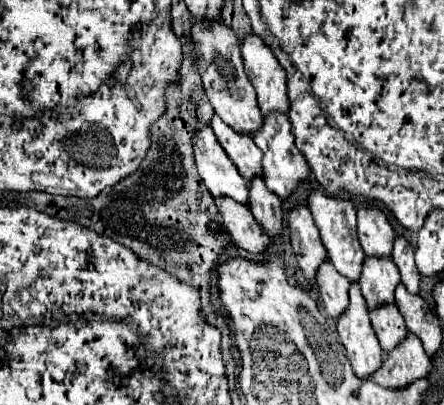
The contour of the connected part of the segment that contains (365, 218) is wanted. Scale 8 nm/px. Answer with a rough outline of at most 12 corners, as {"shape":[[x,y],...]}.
{"shape":[[357,207],[365,255],[391,255],[395,231],[381,209]]}

